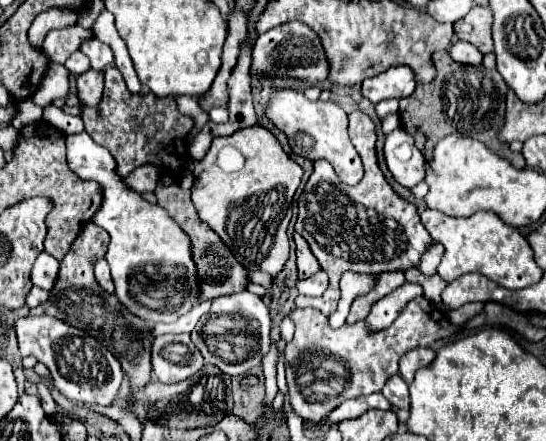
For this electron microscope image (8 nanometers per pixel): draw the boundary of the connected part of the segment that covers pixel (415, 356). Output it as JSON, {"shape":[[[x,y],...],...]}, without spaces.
{"shape":[[[421,347],[405,353],[399,361],[399,373],[405,379],[405,383],[413,383],[413,375],[417,369],[427,367],[435,359],[435,351],[431,347]]]}

